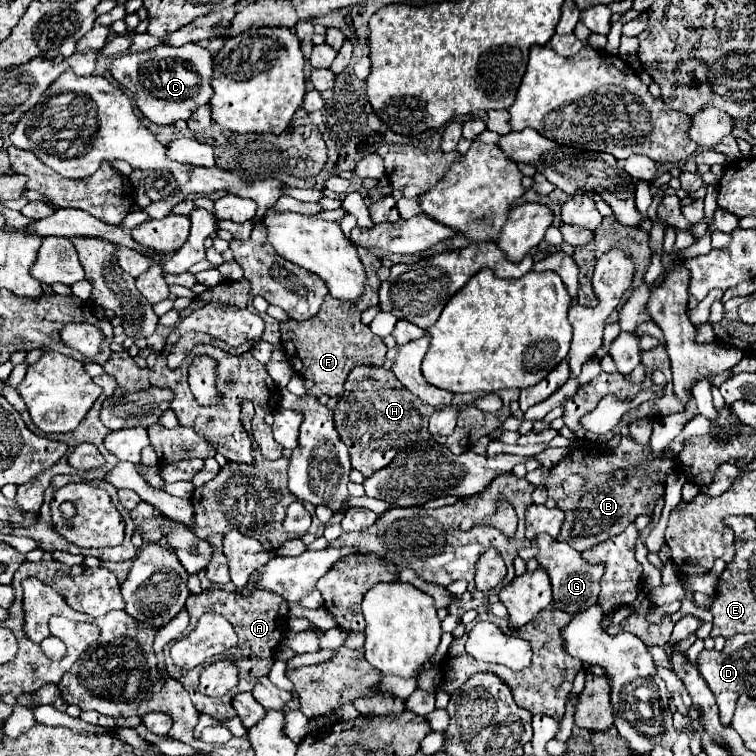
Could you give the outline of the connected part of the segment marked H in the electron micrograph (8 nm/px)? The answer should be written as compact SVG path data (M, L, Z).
M356 366L344 388L344 396L334 410L334 426L338 428L340 440L348 446L352 468L360 470L366 478L390 464L406 446L430 438L428 418L434 408L404 388L392 372L376 366Z

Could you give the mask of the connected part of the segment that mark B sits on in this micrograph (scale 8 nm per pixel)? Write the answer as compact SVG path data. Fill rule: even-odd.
M624 436L614 454L600 454L596 450L574 450L556 468L552 468L546 480L546 490L548 496L556 500L556 506L566 514L558 540L570 544L578 552L584 552L600 542L606 542L608 538L622 534L636 520L636 516L650 516L654 512L658 496L662 494L660 482L664 482L668 474L672 474L674 460L668 456L664 458L664 452L660 452L650 464L646 464L650 456L648 452L650 448L644 448L636 444L632 438ZM620 468L628 472L628 482L624 486L618 486L610 480L610 474ZM570 474L582 474L588 478L588 482L582 486L580 492L566 496L562 490L562 482Z

